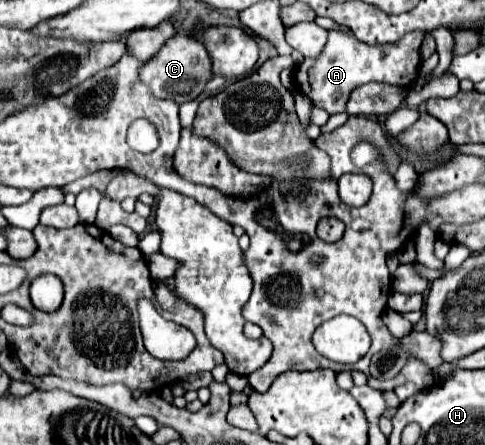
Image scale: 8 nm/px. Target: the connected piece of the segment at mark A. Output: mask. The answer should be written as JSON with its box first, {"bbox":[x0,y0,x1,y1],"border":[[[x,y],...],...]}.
{"bbox":[309,29,423,113],"border":[[[329,29],[327,45],[323,53],[311,61],[309,67],[309,97],[315,101],[317,107],[333,113],[343,113],[349,101],[349,95],[359,85],[377,81],[389,85],[403,85],[407,87],[411,81],[417,79],[421,55],[419,47],[423,41],[423,33],[407,33],[397,43],[391,45],[367,45],[359,41],[355,35]]]}

